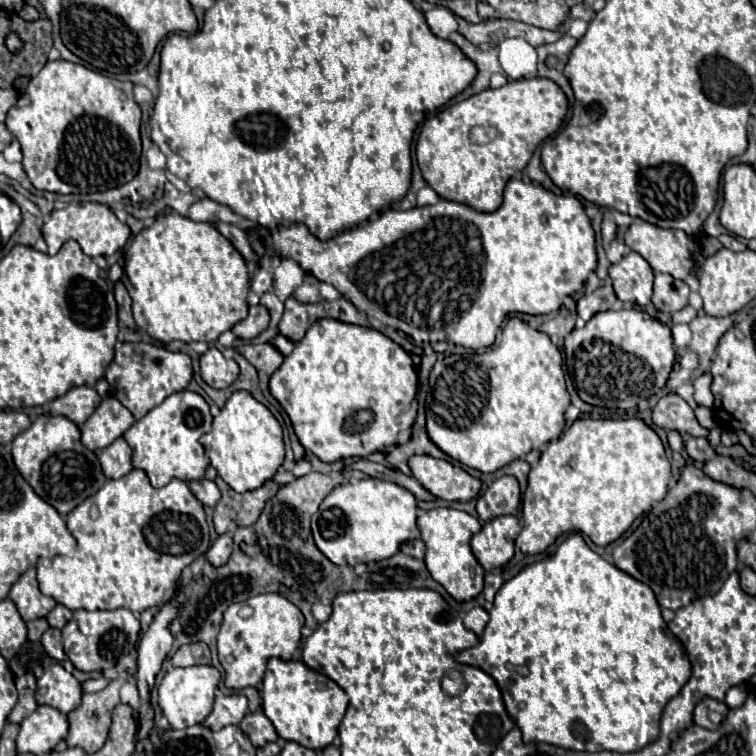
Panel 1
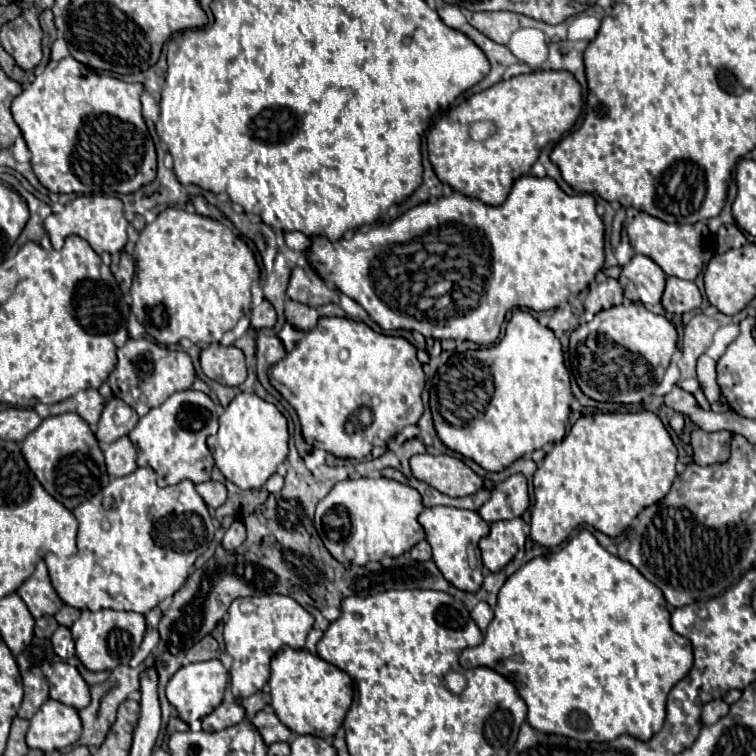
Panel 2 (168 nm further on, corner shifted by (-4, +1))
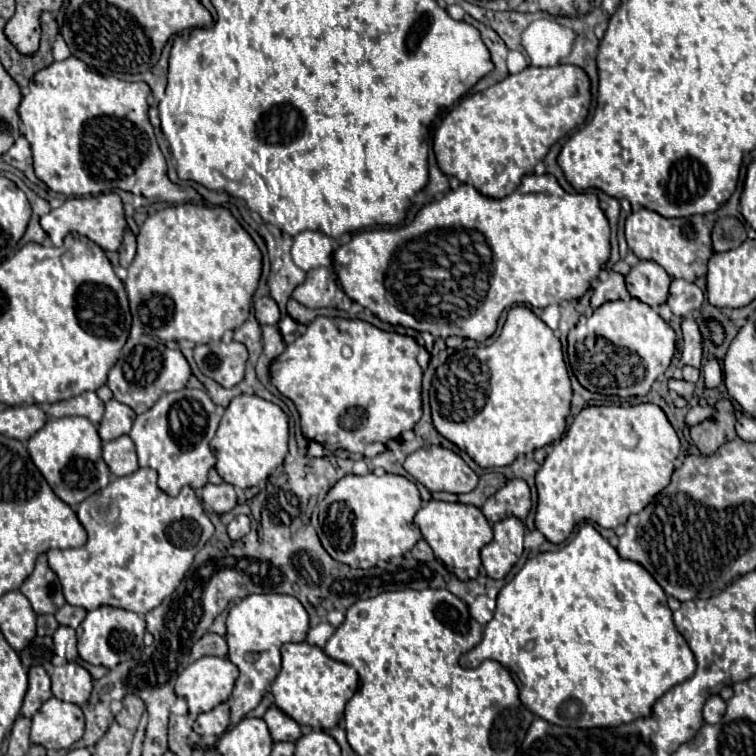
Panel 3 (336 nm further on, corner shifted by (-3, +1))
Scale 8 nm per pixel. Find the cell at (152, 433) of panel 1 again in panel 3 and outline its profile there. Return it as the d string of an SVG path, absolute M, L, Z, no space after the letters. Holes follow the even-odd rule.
M183 389L183 391L177 391L177 393L163 395L149 411L137 415L135 421L133 421L133 429L131 429L129 437L133 439L133 443L137 447L139 467L155 469L159 473L159 487L161 487L161 491L165 491L167 495L175 497L185 485L191 487L191 489L199 489L199 487L207 485L207 473L215 465L215 455L209 449L209 441L213 439L217 425L219 425L219 415L217 415L215 403L211 399L207 399L207 395L203 391ZM195 401L201 405L201 411L205 411L205 417L197 417ZM177 403L179 403L181 425L189 427L191 435L193 435L193 445L191 447L179 447L179 443L171 437L169 411ZM181 403L185 403L185 409L183 409Z

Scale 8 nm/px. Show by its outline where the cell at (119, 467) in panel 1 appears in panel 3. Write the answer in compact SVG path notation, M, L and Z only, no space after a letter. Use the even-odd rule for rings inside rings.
M127 435L103 443L103 459L105 459L107 467L111 469L111 473L117 477L131 475L139 469L135 445Z

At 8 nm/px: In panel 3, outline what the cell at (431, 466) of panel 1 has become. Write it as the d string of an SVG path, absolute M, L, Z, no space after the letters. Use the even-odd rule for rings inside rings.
M427 445L411 453L405 463L405 471L425 485L431 493L469 493L477 487L477 473L451 449L439 445Z

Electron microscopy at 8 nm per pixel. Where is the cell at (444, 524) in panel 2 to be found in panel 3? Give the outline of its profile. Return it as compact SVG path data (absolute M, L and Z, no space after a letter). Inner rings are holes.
M431 499L427 505L423 505L415 515L415 525L421 529L423 539L431 545L435 557L453 571L459 579L475 579L479 575L481 567L481 547L491 543L493 531L485 515L475 505L463 505L463 503L445 503Z

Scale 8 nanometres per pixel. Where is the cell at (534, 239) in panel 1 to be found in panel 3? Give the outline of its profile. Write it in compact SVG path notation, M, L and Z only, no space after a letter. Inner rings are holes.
M549 173L545 175L525 175L521 179L521 185L507 197L503 199L491 199L481 195L473 185L461 185L455 191L449 191L447 195L443 195L437 201L427 203L419 215L415 217L413 223L399 227L399 229L369 229L369 231L359 231L351 237L349 243L339 245L339 249L333 253L333 267L337 269L339 275L339 283L343 287L343 291L357 303L361 303L365 309L371 309L381 321L391 323L391 325L403 325L403 327L411 327L417 331L429 331L435 337L451 337L451 335L459 335L459 337L467 337L473 341L487 341L495 329L497 329L497 321L499 315L503 313L505 307L511 305L529 305L529 307L547 307L551 303L559 303L559 301L571 301L571 299L579 299L587 293L591 279L595 279L599 275L599 271L605 267L609 259L609 221L605 217L605 213L599 207L599 199L595 193L567 193L563 191L563 187L557 183L557 179Z

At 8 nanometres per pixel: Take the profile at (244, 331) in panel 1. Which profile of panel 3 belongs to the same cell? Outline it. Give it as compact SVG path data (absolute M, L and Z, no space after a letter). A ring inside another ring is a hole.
M261 297L255 301L255 317L261 325L275 325L279 321L279 307L271 297Z

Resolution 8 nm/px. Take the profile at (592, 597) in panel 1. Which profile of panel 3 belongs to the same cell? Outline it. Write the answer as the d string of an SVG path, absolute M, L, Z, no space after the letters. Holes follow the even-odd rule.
M591 523L581 525L577 535L565 547L561 547L557 551L545 551L545 553L535 555L533 559L527 559L527 563L521 567L521 571L499 591L495 615L485 625L481 643L463 655L459 659L459 665L461 667L479 667L483 663L483 659L493 659L493 661L501 663L507 671L511 671L511 675L517 679L519 697L521 697L523 705L527 709L531 709L537 717L547 719L549 723L555 723L561 727L617 727L619 723L629 723L637 717L649 715L655 699L659 699L671 687L687 681L695 673L695 657L691 655L691 649L687 647L683 635L675 629L673 613L667 607L665 591L659 587L659 583L653 579L653 575L643 565L629 561L629 559L621 559L617 549L605 537L601 537L599 531Z

